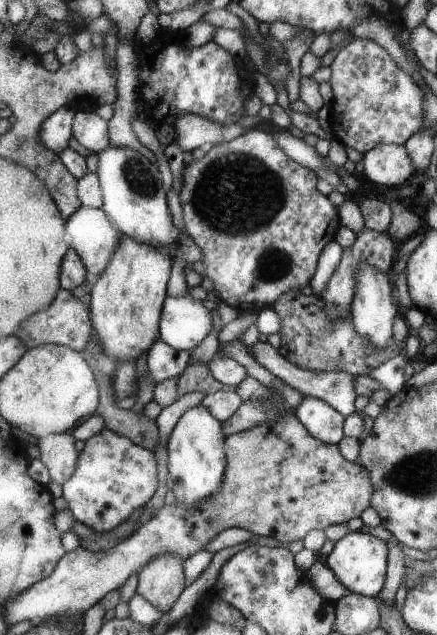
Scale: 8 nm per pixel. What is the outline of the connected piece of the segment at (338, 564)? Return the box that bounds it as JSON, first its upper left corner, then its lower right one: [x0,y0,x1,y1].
[326,530,388,598]

